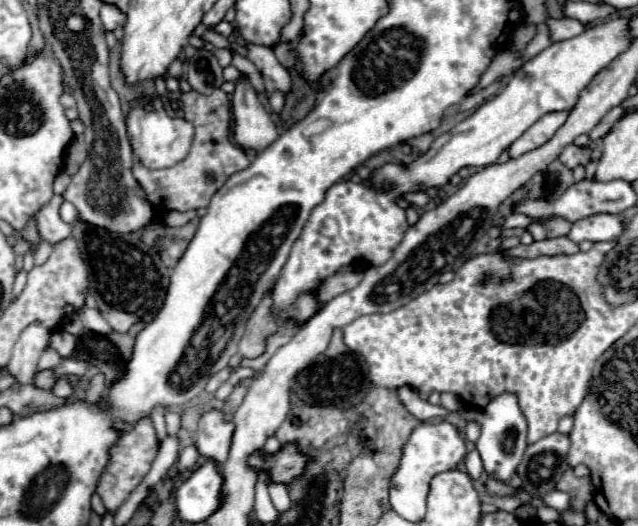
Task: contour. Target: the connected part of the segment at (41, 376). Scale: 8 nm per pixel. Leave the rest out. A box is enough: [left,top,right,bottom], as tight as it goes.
[32,369,56,391]

